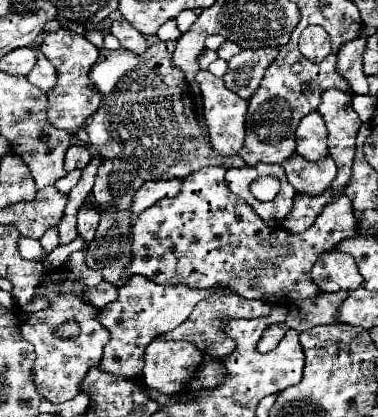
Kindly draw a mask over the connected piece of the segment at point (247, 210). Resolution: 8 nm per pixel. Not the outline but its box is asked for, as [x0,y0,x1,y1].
[115,167,357,301]

